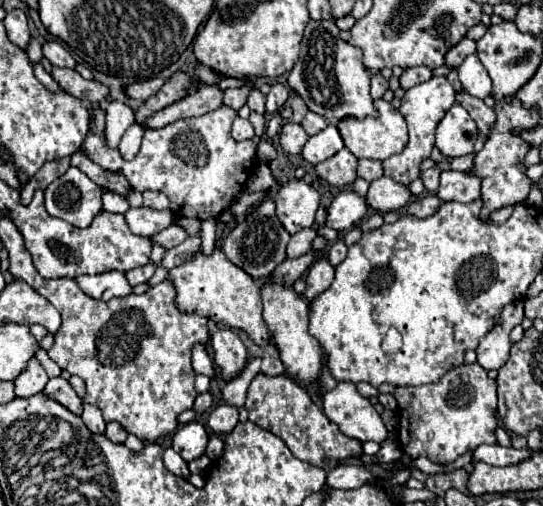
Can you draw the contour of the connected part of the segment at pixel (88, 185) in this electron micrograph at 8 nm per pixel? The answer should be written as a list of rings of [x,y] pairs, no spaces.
[[[69,168],[45,188],[45,208],[51,216],[75,228],[87,228],[101,212],[101,188],[79,168]]]

